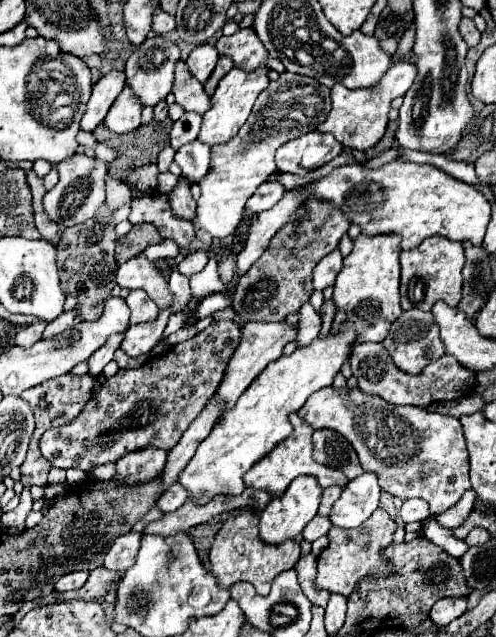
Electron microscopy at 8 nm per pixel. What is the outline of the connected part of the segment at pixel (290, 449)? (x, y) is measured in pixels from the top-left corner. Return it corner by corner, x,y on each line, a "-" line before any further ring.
290,414
290,422
294,426
294,432
290,434
290,438
286,438
286,442
280,442
278,444
278,450
266,454
266,458
262,458
262,462
254,464
246,474
244,474
244,482
246,486
250,488
258,488
258,490
264,490
268,492
270,496
278,498
284,494
284,490
290,486
290,482
296,478
296,476
314,476
318,480
318,484
322,488
328,488
328,486
344,486
348,482
348,478
340,472
340,470
334,470
334,468
328,468
324,464
318,464
314,458
312,458
312,450
314,450
314,444
312,444
312,432
314,428
308,426
308,422
304,418
300,418
298,414

